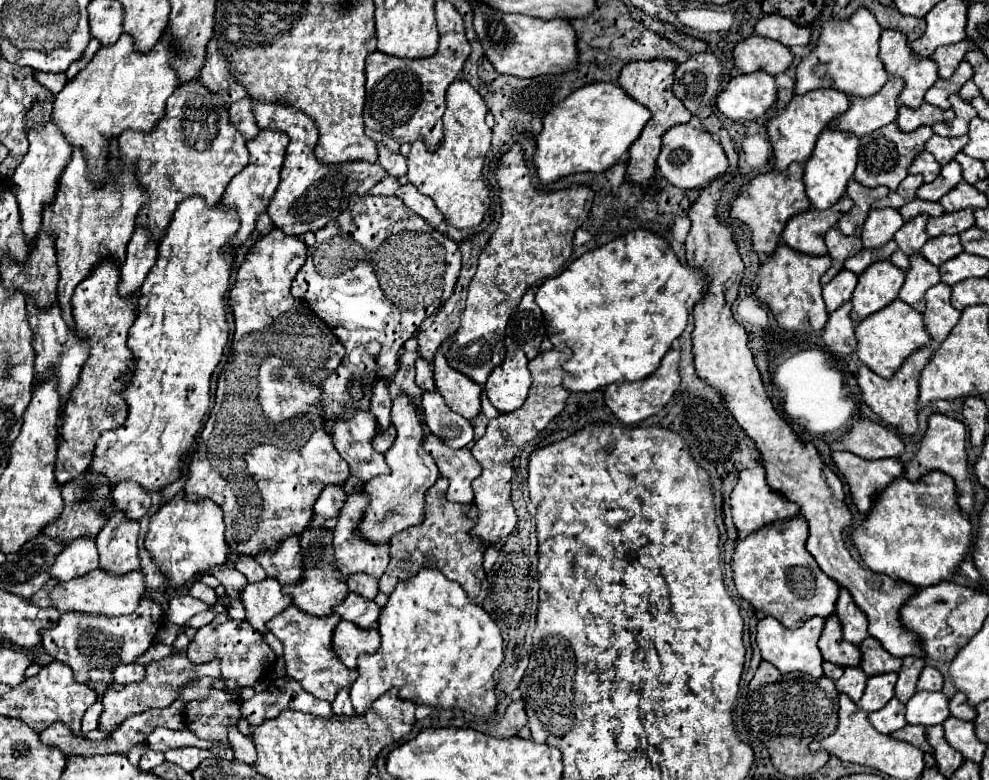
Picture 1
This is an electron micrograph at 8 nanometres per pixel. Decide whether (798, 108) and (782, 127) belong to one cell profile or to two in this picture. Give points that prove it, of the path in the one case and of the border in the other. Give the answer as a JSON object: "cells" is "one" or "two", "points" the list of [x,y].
{"cells":"one","points":[[794,126],[783,128]]}

